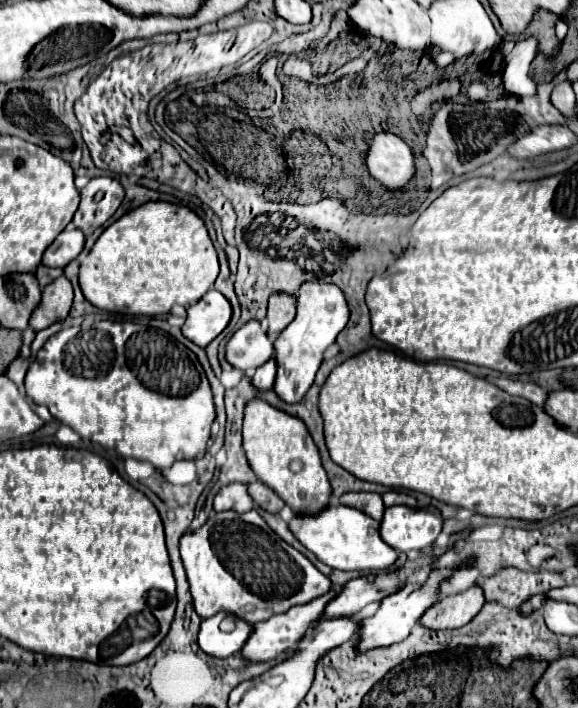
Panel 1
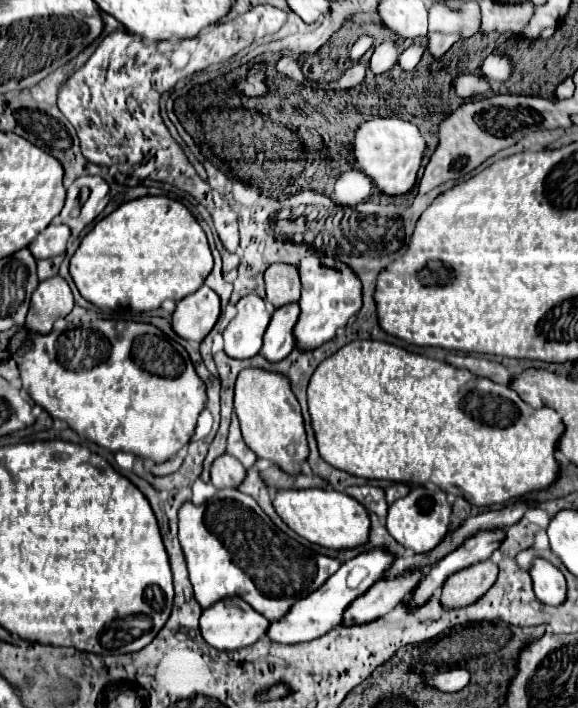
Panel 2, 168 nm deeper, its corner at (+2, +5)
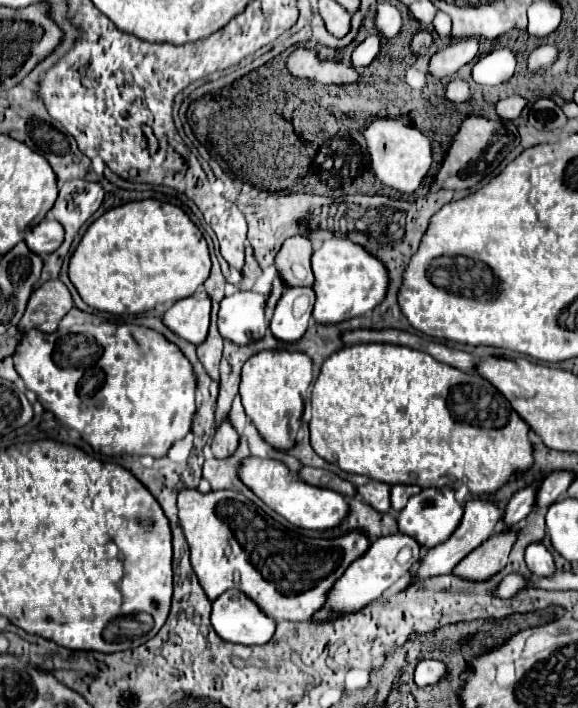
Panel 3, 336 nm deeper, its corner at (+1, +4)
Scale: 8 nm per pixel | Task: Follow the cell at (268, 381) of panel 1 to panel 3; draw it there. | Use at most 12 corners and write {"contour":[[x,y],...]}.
{"contour":[[289,287],[275,307],[271,333],[297,341],[309,327],[313,287]]}

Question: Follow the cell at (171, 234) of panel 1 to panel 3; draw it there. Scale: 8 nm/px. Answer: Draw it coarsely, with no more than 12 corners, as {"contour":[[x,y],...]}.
{"contour":[[143,199],[89,225],[69,279],[121,315],[205,283],[207,241]]}

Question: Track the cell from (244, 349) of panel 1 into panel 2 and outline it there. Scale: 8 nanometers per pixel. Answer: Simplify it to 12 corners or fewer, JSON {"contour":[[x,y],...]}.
{"contour":[[248,294],[236,304],[224,352],[246,360],[260,352],[272,312]]}

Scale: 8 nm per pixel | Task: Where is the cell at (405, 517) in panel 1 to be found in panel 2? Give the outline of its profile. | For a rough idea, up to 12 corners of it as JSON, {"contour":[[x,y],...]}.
{"contour":[[420,486],[388,508],[386,528],[414,552],[448,532],[444,492]]}

